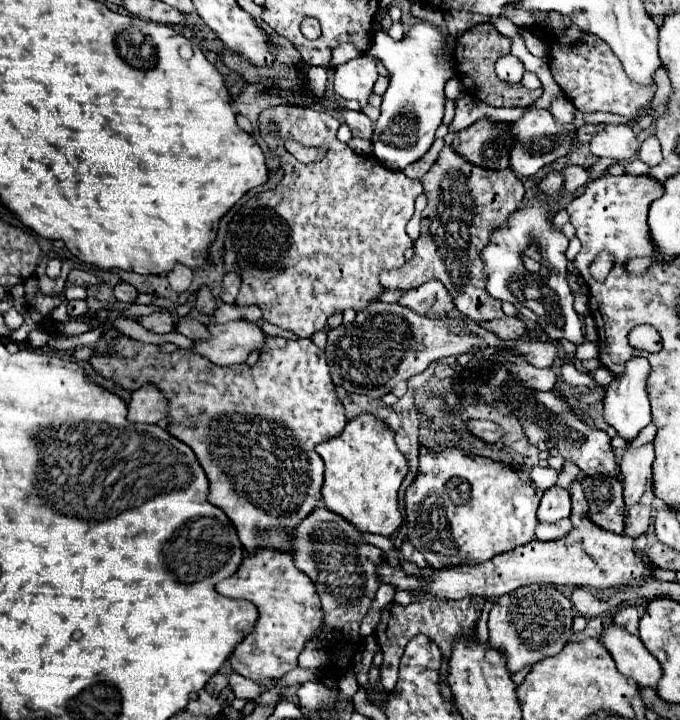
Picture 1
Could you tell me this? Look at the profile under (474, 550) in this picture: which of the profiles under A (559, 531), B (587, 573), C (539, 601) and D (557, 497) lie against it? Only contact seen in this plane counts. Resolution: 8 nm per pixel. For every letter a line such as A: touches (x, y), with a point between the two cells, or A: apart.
A: touches (535, 529)
B: touches (487, 559)
C: apart
D: touches (537, 507)

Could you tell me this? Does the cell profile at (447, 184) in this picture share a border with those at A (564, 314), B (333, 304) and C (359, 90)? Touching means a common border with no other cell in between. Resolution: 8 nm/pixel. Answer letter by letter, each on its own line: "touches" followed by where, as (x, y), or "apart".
A: touches (482, 250)
B: touches (388, 269)
C: apart

